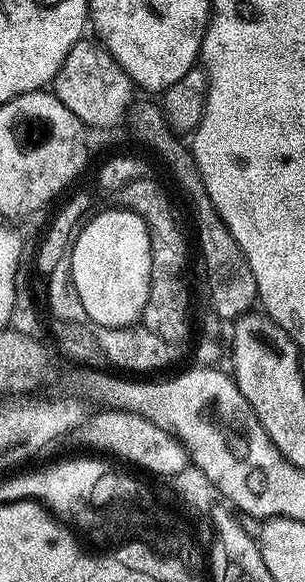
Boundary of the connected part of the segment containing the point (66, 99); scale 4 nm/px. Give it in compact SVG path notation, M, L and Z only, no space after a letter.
M78 41L74 48L70 48L66 60L62 60L62 68L58 68L50 84L50 90L58 100L62 100L62 104L66 104L66 108L70 108L70 112L74 112L74 116L78 116L85 127L108 130L123 118L125 121L134 102L134 87L130 76L108 55L99 41L88 41Z

